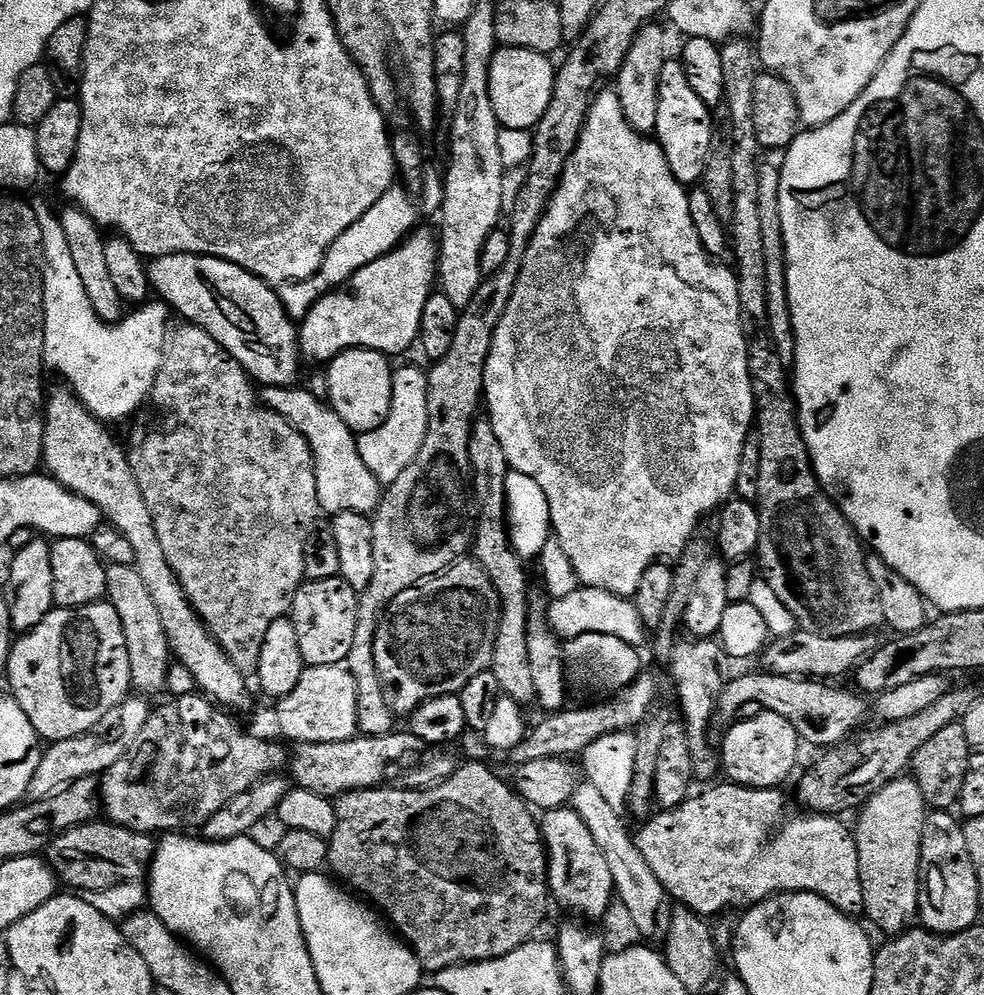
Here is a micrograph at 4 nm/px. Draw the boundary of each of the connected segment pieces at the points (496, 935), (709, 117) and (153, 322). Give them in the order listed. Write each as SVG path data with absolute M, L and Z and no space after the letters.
M461 763L450 778L436 784L433 788L405 788L403 786L381 786L363 788L357 792L345 792L335 801L336 825L334 834L328 841L328 863L331 873L373 905L389 920L405 944L409 945L425 973L435 974L452 965L472 963L474 961L493 960L504 957L518 946L528 943L537 933L543 922L548 904L550 889L548 886L547 851L543 844L543 835L539 823L533 818L530 805L520 797L511 783L495 776L484 764Z
M665 59L658 86L658 122L654 136L666 154L666 162L670 162L674 178L678 178L680 184L696 186L703 181L712 145L713 127L713 113L704 105L702 98L694 94L683 63L679 59Z
M44 198L33 199L31 205L38 215L42 227L44 244L44 363L51 369L56 368L74 393L90 410L92 416L105 422L124 420L132 416L152 395L152 387L158 378L160 367L164 362L166 345L170 340L168 316L170 309L163 302L148 302L139 310L120 321L118 324L104 324L90 305L89 295L79 277L78 266L67 245L66 232L62 229L59 215L53 212L49 202Z

